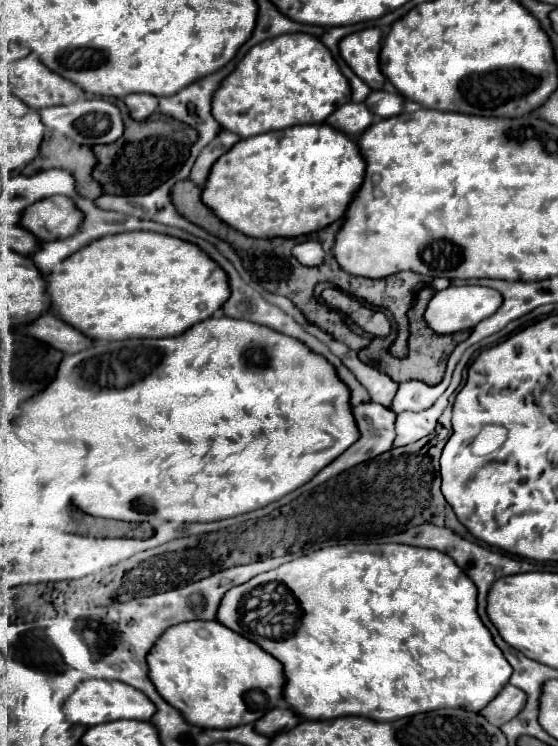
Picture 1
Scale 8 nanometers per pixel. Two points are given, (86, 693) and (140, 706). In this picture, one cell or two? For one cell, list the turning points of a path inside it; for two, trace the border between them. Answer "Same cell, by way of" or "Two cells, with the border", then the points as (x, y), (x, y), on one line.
Same cell, by way of (96, 684), (104, 691), (120, 702)

